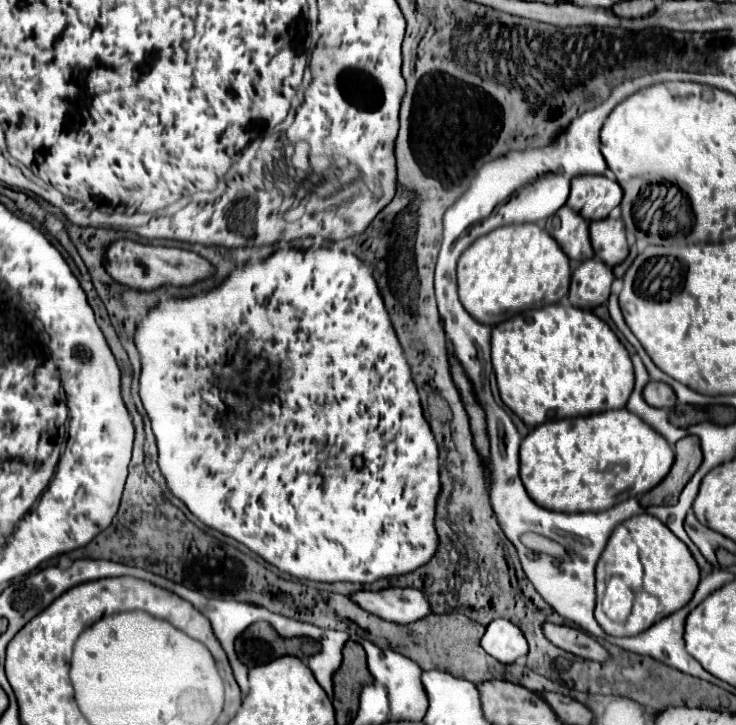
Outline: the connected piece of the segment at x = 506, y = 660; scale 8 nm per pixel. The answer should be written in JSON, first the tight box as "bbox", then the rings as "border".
{"bbox":[480,618,528,664],"border":[[[504,618],[494,620],[486,628],[486,634],[482,636],[480,646],[502,664],[512,664],[518,658],[528,654],[528,642],[524,640],[524,634],[520,632],[520,628],[512,626],[512,622]]]}

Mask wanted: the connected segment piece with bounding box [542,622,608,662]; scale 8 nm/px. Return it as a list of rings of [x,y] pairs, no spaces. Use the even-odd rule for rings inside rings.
[[[544,622],[542,632],[554,646],[558,646],[558,648],[574,654],[574,656],[596,660],[596,662],[604,662],[608,658],[608,652],[592,636],[588,636],[582,630]]]

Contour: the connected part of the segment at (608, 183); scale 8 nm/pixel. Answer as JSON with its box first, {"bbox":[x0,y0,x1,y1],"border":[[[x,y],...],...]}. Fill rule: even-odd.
{"bbox":[566,176,622,220],"border":[[[576,176],[566,206],[576,210],[584,220],[604,220],[622,200],[622,188],[606,176]]]}

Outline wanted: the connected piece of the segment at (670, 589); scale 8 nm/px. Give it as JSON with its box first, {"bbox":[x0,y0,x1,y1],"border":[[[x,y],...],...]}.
{"bbox":[595,514,700,636],"border":[[[640,514],[614,528],[598,560],[595,579],[598,624],[610,636],[636,636],[692,600],[700,568],[686,544],[680,544],[658,518]]]}

